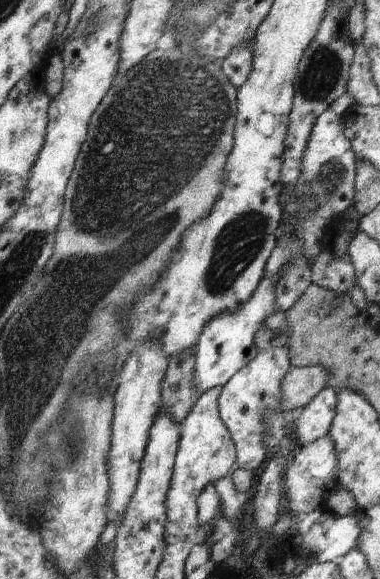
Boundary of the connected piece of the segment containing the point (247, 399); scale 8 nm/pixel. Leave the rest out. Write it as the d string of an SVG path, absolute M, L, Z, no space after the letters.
M284 337L275 341L272 346L258 350L255 358L239 370L237 374L234 374L229 382L226 382L221 388L218 407L223 424L229 429L236 446L235 468L254 472L261 466L261 462L266 461L268 450L263 440L266 423L262 414L269 409L283 411L280 408L280 384L285 373L288 372L289 368L292 368L285 342L286 338Z

